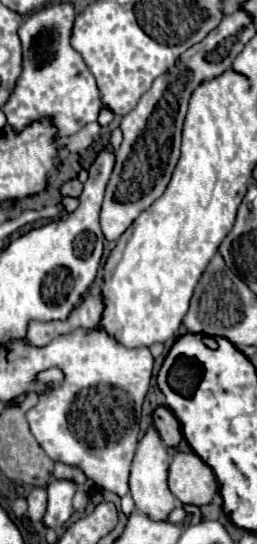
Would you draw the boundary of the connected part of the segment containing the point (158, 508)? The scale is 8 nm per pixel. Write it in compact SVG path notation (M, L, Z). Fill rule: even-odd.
M150 425L144 433L144 437L138 441L138 449L132 461L130 469L130 495L136 503L136 507L146 513L154 521L166 521L168 513L178 505L176 497L170 493L166 479L168 479L168 465L170 465L170 455L166 445L162 443L158 431Z

